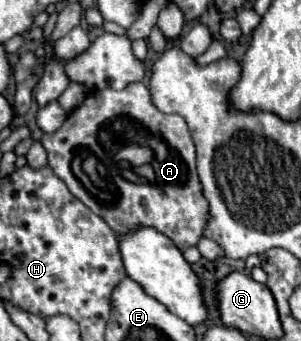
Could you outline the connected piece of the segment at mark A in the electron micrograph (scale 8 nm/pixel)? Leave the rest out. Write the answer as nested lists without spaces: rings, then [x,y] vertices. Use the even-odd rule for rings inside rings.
[[[142,83],[126,85],[120,91],[110,87],[92,91],[86,101],[66,117],[64,125],[58,131],[44,133],[40,141],[48,153],[48,167],[54,171],[54,175],[66,183],[76,199],[80,199],[88,209],[100,215],[112,227],[112,231],[122,233],[140,225],[150,225],[170,237],[180,251],[196,245],[202,237],[204,225],[208,221],[208,201],[204,199],[198,181],[196,153],[186,121],[180,115],[164,115],[162,111],[158,111],[150,99],[150,91]],[[104,127],[106,141],[118,145],[104,145]],[[124,137],[130,139],[128,145],[134,147],[150,145],[150,153],[148,149],[142,149],[138,151],[140,157],[134,159],[124,145]]]

